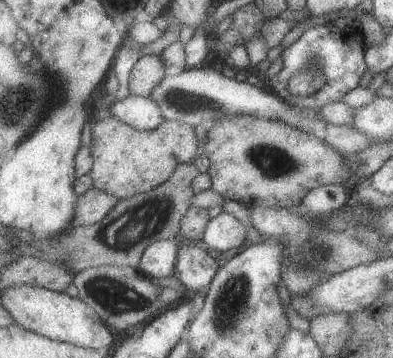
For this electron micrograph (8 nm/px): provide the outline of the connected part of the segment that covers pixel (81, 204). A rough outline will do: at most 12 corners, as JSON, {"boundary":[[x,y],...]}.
{"boundary":[[92,186],[79,195],[73,226],[101,222],[119,198]]}

